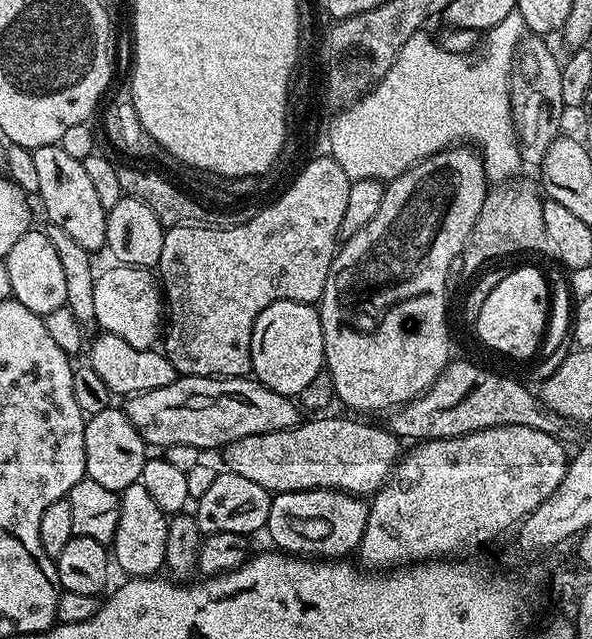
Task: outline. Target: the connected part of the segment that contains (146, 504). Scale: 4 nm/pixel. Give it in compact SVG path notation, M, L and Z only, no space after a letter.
M141 481L130 484L130 488L119 491L119 495L118 532L114 532L114 540L110 543L111 557L128 578L150 578L159 575L165 569L166 528L169 515L154 504L153 497Z

